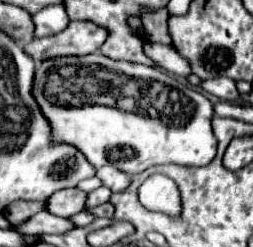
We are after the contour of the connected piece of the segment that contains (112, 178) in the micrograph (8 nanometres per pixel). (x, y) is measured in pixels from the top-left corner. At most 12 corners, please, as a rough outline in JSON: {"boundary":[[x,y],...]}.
{"boundary":[[113,166],[97,170],[97,176],[113,192],[125,192],[131,176]]}

